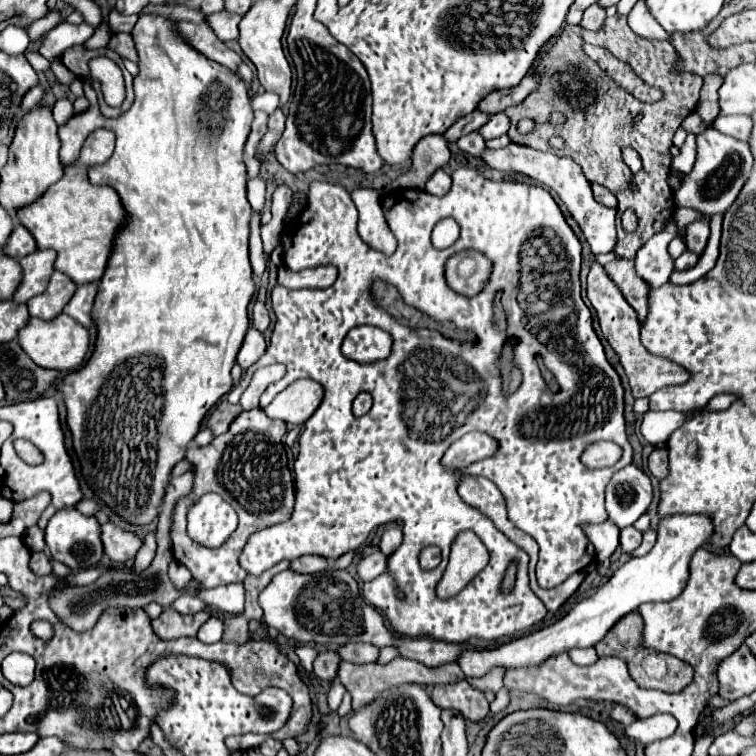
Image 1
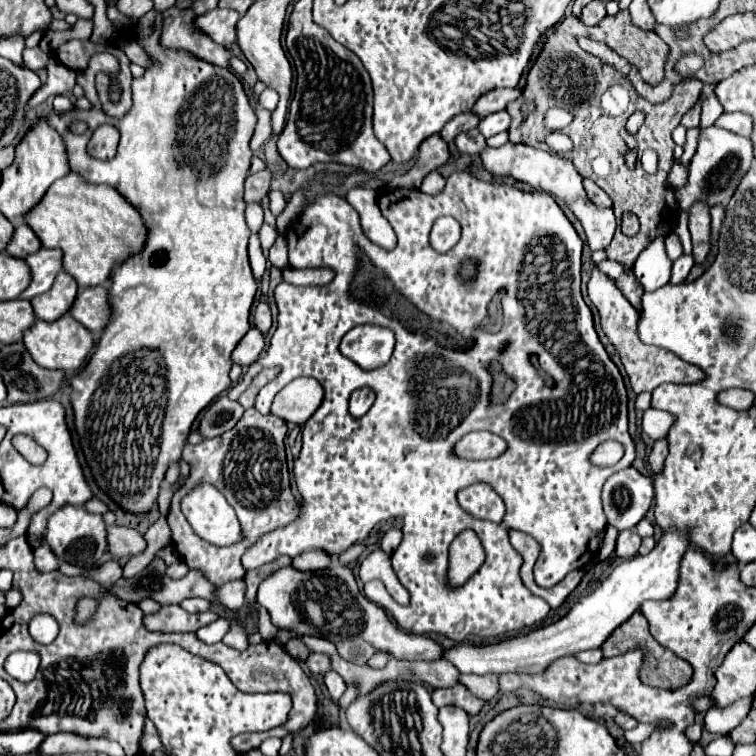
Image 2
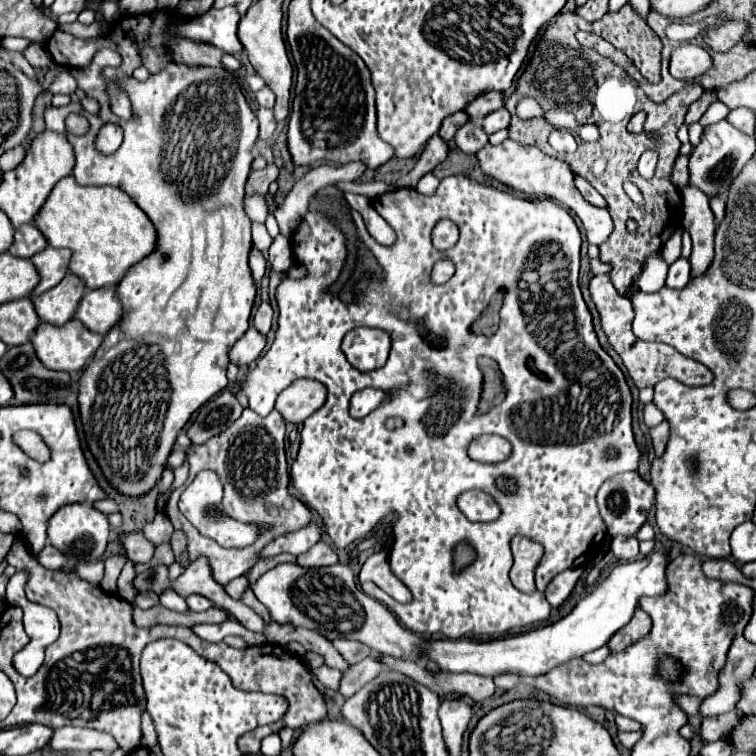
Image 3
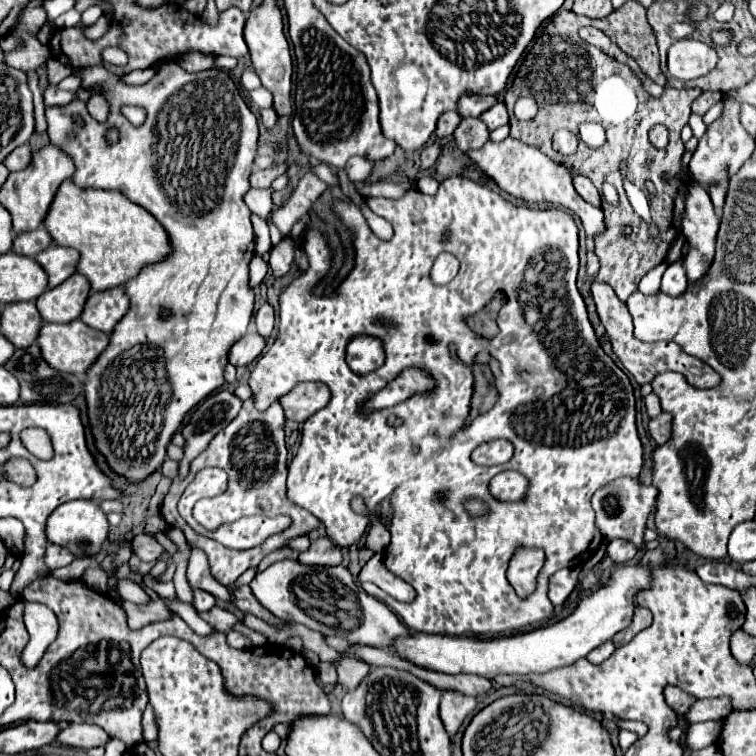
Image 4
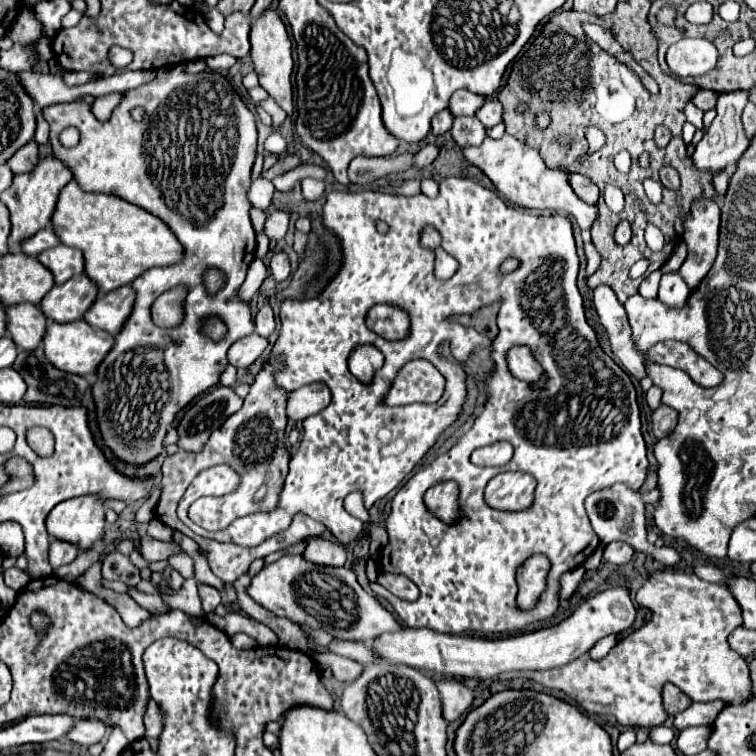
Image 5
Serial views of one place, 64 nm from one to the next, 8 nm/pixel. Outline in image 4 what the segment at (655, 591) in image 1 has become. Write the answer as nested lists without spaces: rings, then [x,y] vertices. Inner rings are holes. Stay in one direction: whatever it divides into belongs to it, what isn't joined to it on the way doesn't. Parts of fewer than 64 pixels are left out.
[[[624,566],[614,572],[610,584],[602,586],[592,596],[584,598],[568,618],[546,628],[494,640],[416,632],[404,638],[394,638],[394,654],[426,670],[444,674],[478,674],[488,680],[492,680],[498,674],[550,672],[554,668],[568,666],[578,658],[584,658],[590,650],[594,650],[596,646],[630,626],[635,610],[634,598],[642,588],[650,588],[650,582],[650,566]]]

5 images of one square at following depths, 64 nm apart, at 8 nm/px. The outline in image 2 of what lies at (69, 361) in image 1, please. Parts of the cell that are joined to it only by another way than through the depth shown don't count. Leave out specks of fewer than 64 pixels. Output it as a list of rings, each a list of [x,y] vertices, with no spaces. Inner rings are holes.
[[[66,314],[58,322],[38,320],[38,326],[34,326],[34,330],[30,330],[30,334],[26,334],[24,344],[30,350],[32,358],[42,368],[50,368],[50,370],[78,370],[78,368],[82,368],[86,364],[88,354],[94,348],[94,338],[92,338],[90,330],[86,330],[80,322],[76,322],[70,314]]]

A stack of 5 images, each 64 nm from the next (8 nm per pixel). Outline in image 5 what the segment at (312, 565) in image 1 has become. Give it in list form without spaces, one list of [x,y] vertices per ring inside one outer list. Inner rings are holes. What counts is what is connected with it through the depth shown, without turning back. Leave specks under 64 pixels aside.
[[[310,538],[304,550],[304,558],[322,564],[322,566],[344,566],[346,564],[346,550],[332,540],[326,538]]]

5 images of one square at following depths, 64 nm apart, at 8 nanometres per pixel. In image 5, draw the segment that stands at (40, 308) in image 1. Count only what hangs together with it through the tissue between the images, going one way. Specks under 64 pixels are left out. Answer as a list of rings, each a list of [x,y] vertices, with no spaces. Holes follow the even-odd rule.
[[[80,274],[66,284],[54,286],[40,302],[40,308],[50,320],[66,324],[82,318],[94,304],[96,296],[98,286],[86,274]]]

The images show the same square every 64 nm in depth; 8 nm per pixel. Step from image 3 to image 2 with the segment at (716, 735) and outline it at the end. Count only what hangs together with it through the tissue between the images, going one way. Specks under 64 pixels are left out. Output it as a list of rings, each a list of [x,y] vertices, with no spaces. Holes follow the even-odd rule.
[[[750,698],[738,700],[726,710],[710,708],[704,716],[704,728],[710,734],[730,734],[746,718],[748,710],[750,710]]]

